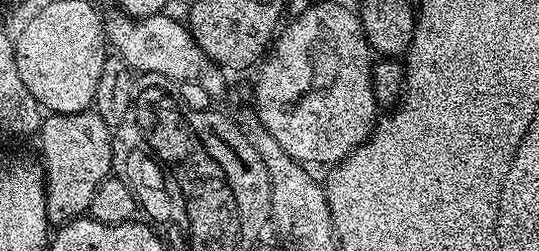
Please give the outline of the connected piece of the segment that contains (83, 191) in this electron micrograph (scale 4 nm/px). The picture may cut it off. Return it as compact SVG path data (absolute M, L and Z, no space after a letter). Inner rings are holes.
M93 109L62 115L46 114L41 121L40 162L45 169L45 200L50 224L82 218L95 197L95 189L110 178L113 169L113 131Z

